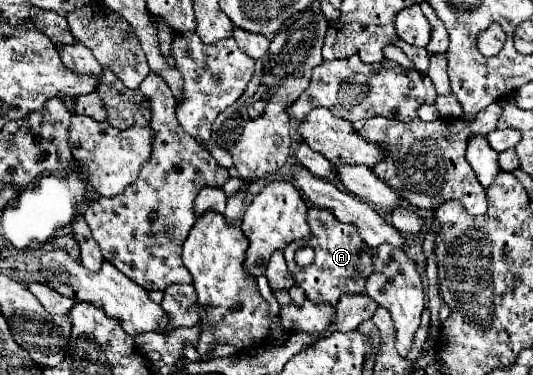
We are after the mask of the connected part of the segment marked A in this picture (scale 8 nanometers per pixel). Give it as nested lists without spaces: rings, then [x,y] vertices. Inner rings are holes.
[[[308,208],[308,224],[312,230],[312,236],[308,242],[296,242],[290,244],[284,250],[286,262],[290,272],[296,276],[298,286],[304,288],[306,298],[312,302],[328,302],[328,306],[336,306],[340,296],[344,294],[366,294],[364,286],[368,276],[372,274],[372,260],[376,256],[376,250],[370,248],[358,234],[356,226],[352,224],[340,224],[330,210],[322,208]],[[310,246],[314,250],[314,262],[310,266],[298,266],[294,260],[294,254],[298,248]]]

